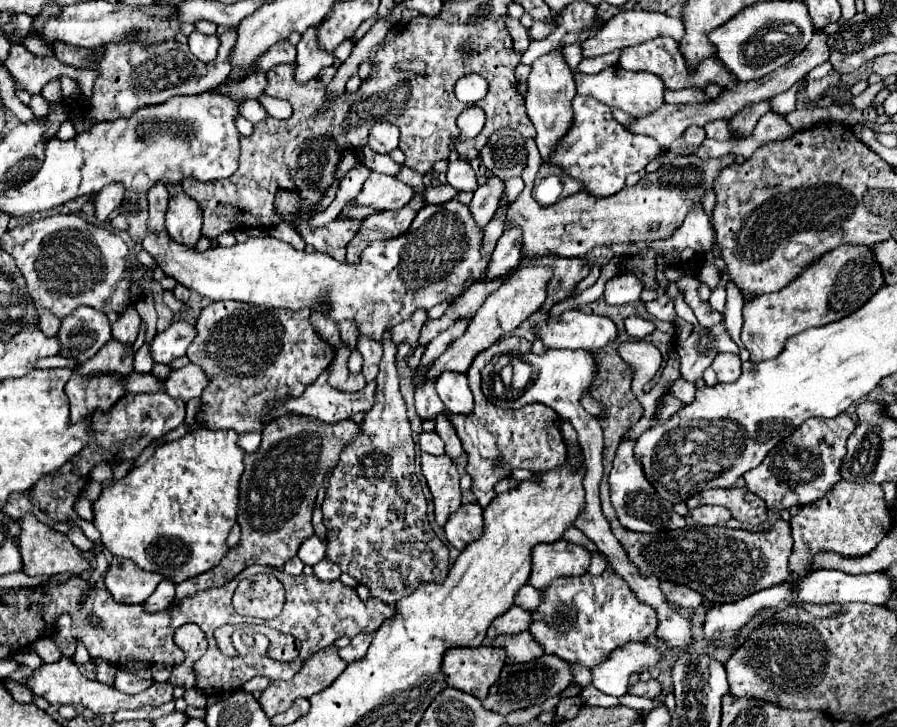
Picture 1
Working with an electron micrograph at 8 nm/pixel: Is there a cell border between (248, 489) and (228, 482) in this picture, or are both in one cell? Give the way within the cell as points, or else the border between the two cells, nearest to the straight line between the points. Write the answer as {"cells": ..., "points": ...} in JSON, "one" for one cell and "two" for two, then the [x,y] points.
{"cells":"two","points":[[237,523],[239,505],[239,480],[244,472],[243,460],[246,453]]}

